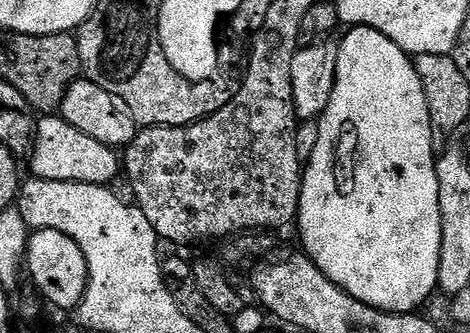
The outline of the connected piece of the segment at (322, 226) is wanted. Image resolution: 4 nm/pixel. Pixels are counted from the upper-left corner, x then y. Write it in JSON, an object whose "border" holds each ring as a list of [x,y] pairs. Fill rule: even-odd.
{"border":[[[352,27],[347,30],[344,41],[339,42],[338,67],[334,91],[330,95],[330,103],[326,111],[319,117],[318,147],[314,147],[314,155],[303,166],[300,182],[300,241],[303,252],[310,260],[342,291],[354,295],[362,303],[387,313],[410,313],[419,310],[420,304],[438,289],[438,263],[442,251],[442,215],[438,203],[438,175],[436,174],[437,154],[432,153],[432,124],[430,111],[426,103],[426,95],[422,91],[422,79],[418,79],[418,71],[413,58],[398,47],[386,35],[374,31],[370,27]]]}

